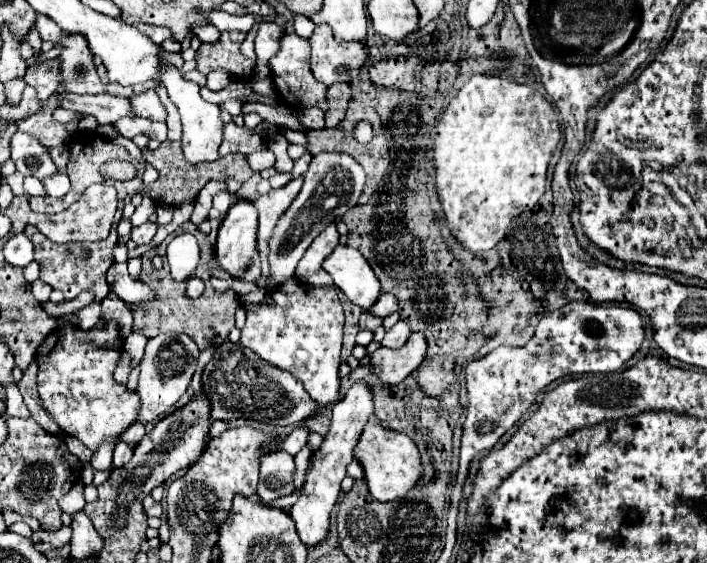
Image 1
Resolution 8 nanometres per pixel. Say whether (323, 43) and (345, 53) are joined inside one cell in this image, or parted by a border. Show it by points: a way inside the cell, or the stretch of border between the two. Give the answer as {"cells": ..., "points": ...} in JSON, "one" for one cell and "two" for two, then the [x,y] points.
{"cells":"one","points":[[325,51]]}

